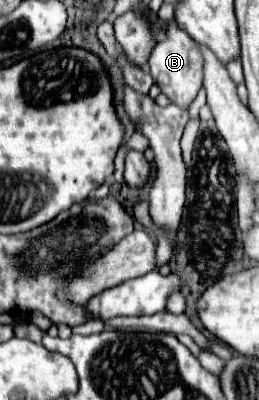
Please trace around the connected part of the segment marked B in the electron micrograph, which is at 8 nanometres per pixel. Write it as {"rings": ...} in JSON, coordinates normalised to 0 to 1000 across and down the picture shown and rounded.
{"rings":[[[676,53],[645,58],[637,98],[622,98],[598,113],[598,128],[583,128],[575,148],[583,193],[622,218],[622,228],[691,268],[722,268],[784,208],[784,138],[768,138],[761,108],[691,68],[676,68]]]}

